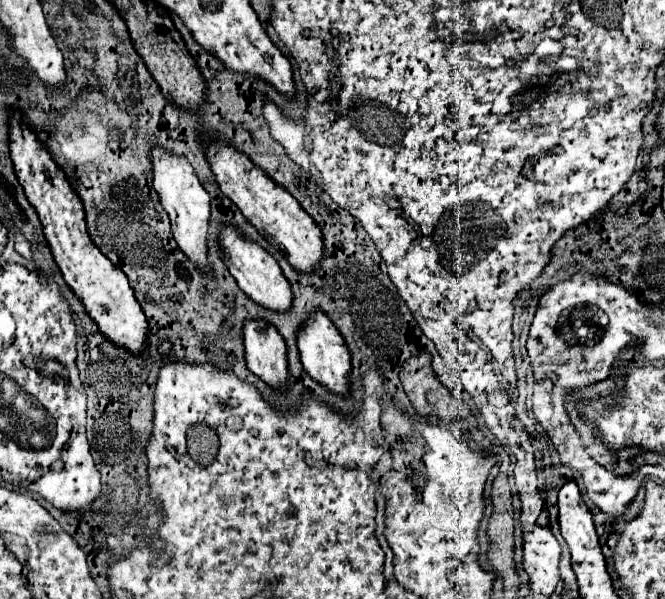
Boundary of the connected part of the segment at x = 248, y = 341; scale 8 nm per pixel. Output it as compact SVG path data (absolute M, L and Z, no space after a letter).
M260 320L244 324L244 346L248 370L264 380L274 392L288 392L288 350L274 326Z

